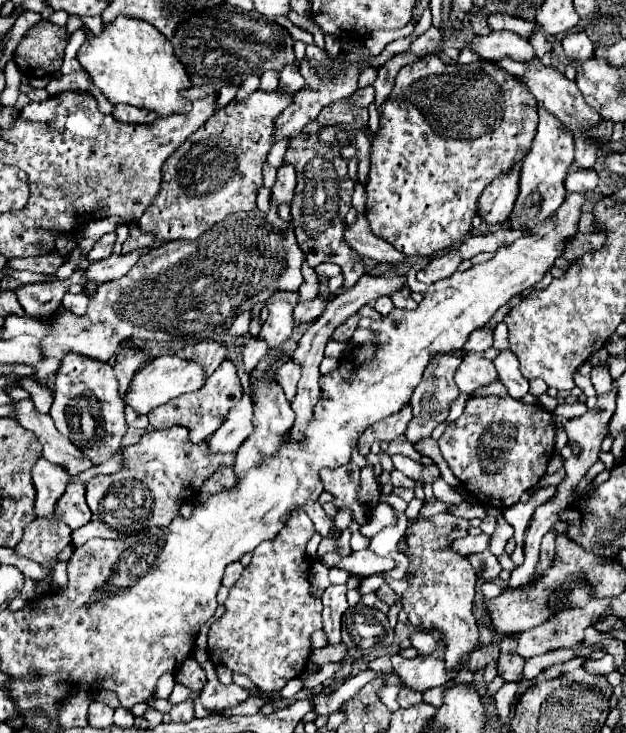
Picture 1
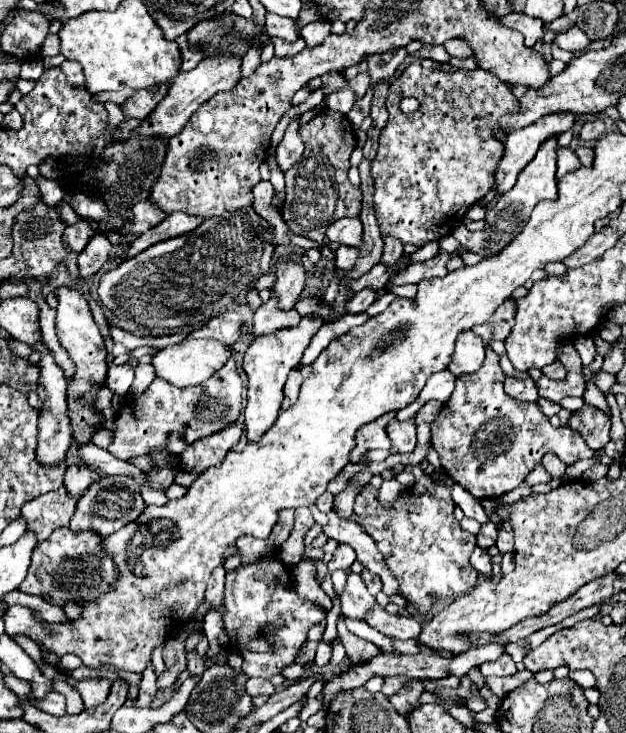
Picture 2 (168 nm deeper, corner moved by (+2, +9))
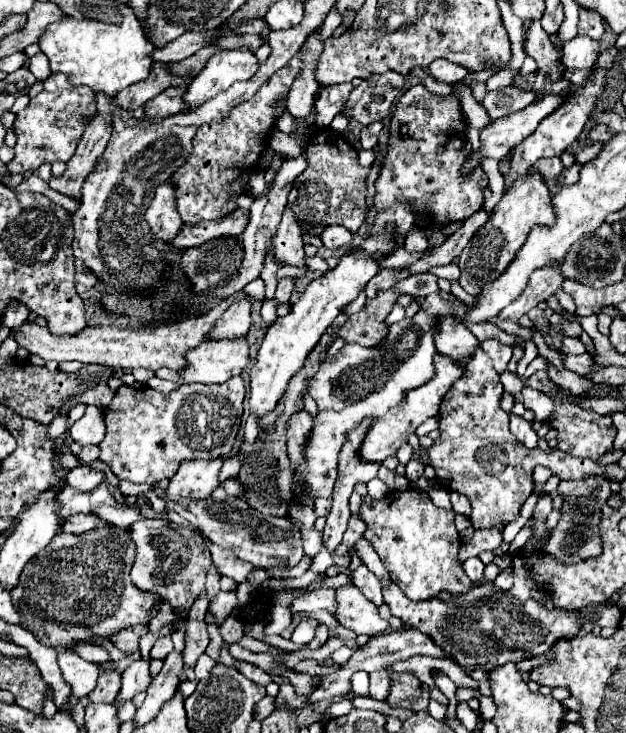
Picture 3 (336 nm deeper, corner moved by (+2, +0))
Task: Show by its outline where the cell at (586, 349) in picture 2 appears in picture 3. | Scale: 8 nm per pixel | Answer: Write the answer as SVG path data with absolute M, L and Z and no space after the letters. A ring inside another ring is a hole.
M564 336L564 340L562 340L562 352L564 354L584 354L586 348L584 348L584 344L578 338Z

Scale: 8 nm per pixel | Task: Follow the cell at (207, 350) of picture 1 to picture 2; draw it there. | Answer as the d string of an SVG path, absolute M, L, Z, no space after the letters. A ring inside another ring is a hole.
M220 313L212 317L204 327L192 331L188 337L194 339L216 339L222 345L230 347L238 337L240 337L240 327L242 327L242 317L238 313Z

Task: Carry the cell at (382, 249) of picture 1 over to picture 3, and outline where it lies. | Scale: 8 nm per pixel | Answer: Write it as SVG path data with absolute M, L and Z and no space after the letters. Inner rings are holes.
M326 226L320 234L320 240L326 248L340 248L342 244L350 244L352 242L352 234L348 234L348 230L344 230L342 226Z

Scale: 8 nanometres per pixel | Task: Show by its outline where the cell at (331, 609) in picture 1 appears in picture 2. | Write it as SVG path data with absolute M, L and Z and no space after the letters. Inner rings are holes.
M340 545L338 547L338 551L334 553L334 557L332 557L332 561L328 563L328 573L332 575L334 571L338 571L338 569L342 569L342 571L348 571L350 569L350 565L356 561L356 553L354 553L354 549L350 547L350 545Z

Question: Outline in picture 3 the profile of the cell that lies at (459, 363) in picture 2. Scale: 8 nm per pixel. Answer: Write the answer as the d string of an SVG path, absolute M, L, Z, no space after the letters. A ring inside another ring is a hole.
M436 316L436 334L434 346L440 354L468 362L468 358L476 352L478 340L476 336L456 318L450 316Z

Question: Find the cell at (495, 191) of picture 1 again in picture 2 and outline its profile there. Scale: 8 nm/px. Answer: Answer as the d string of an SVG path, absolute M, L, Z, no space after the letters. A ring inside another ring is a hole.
M556 113L552 117L542 117L540 121L516 129L506 137L506 149L502 159L498 161L498 167L494 171L494 183L498 187L498 193L506 193L514 187L518 173L532 161L536 155L536 149L546 137L560 135L566 129L574 125L574 119L570 113Z

